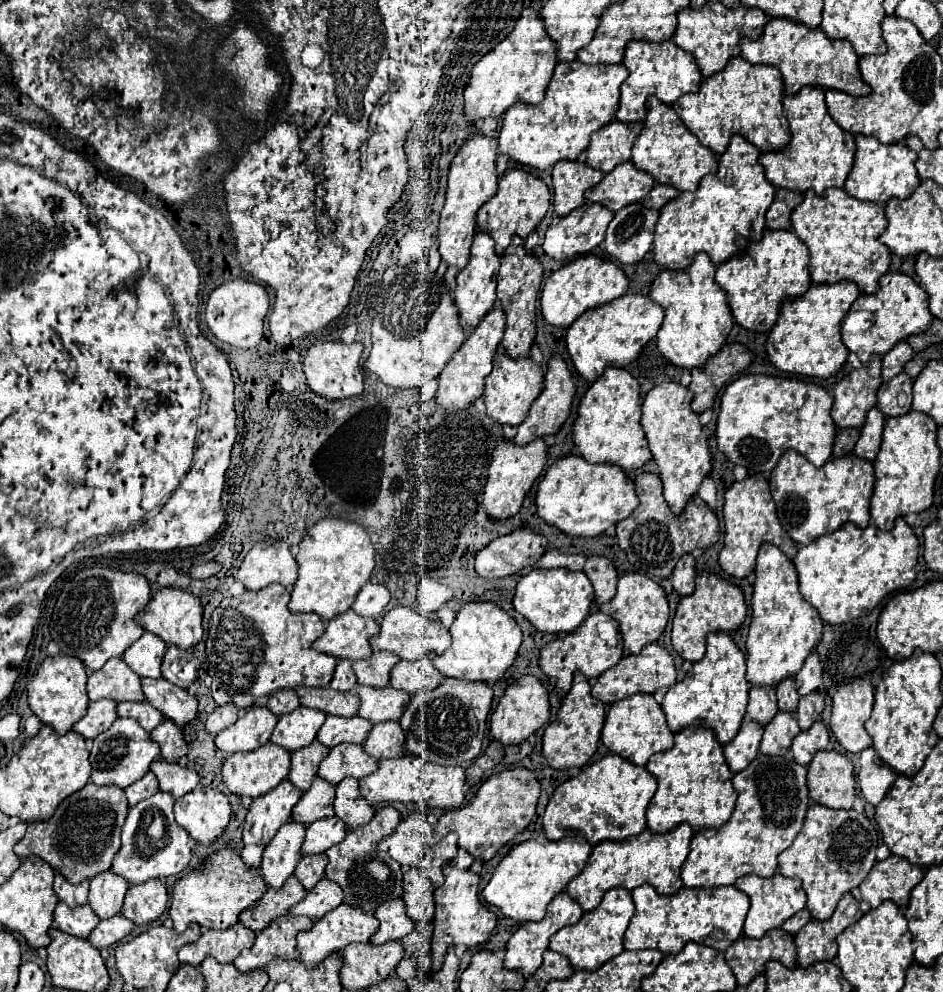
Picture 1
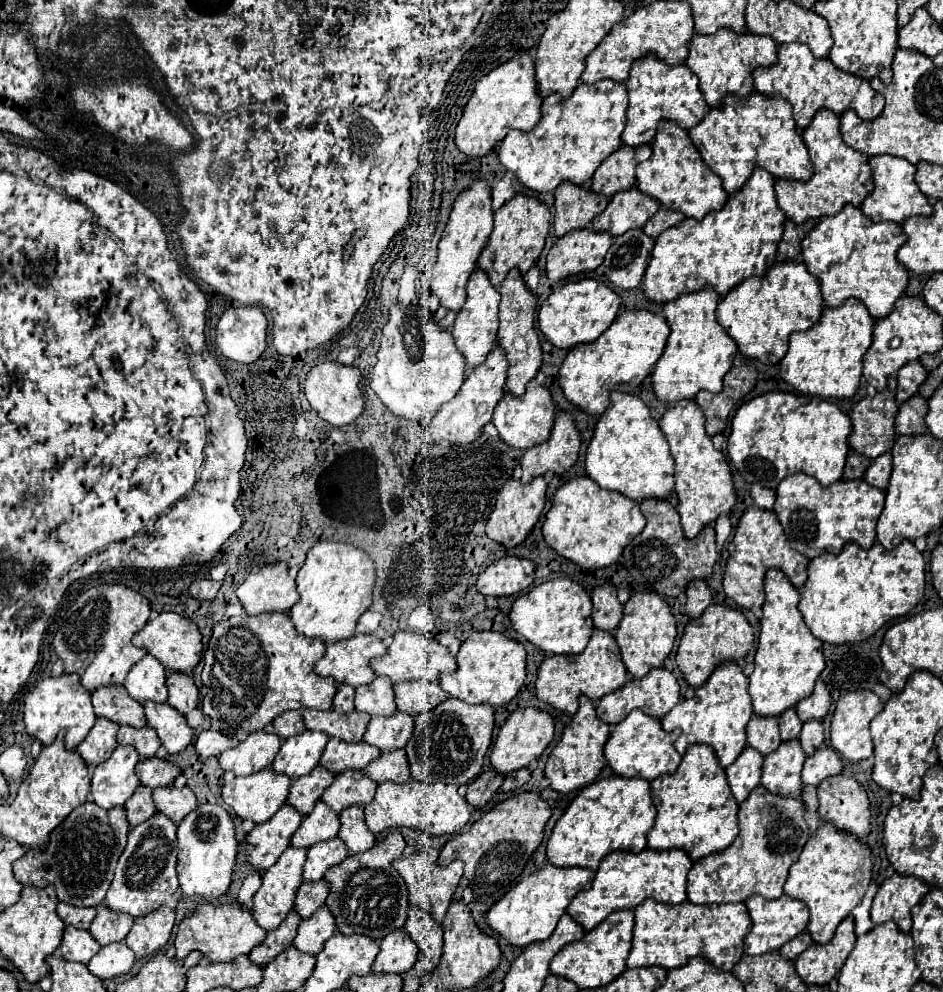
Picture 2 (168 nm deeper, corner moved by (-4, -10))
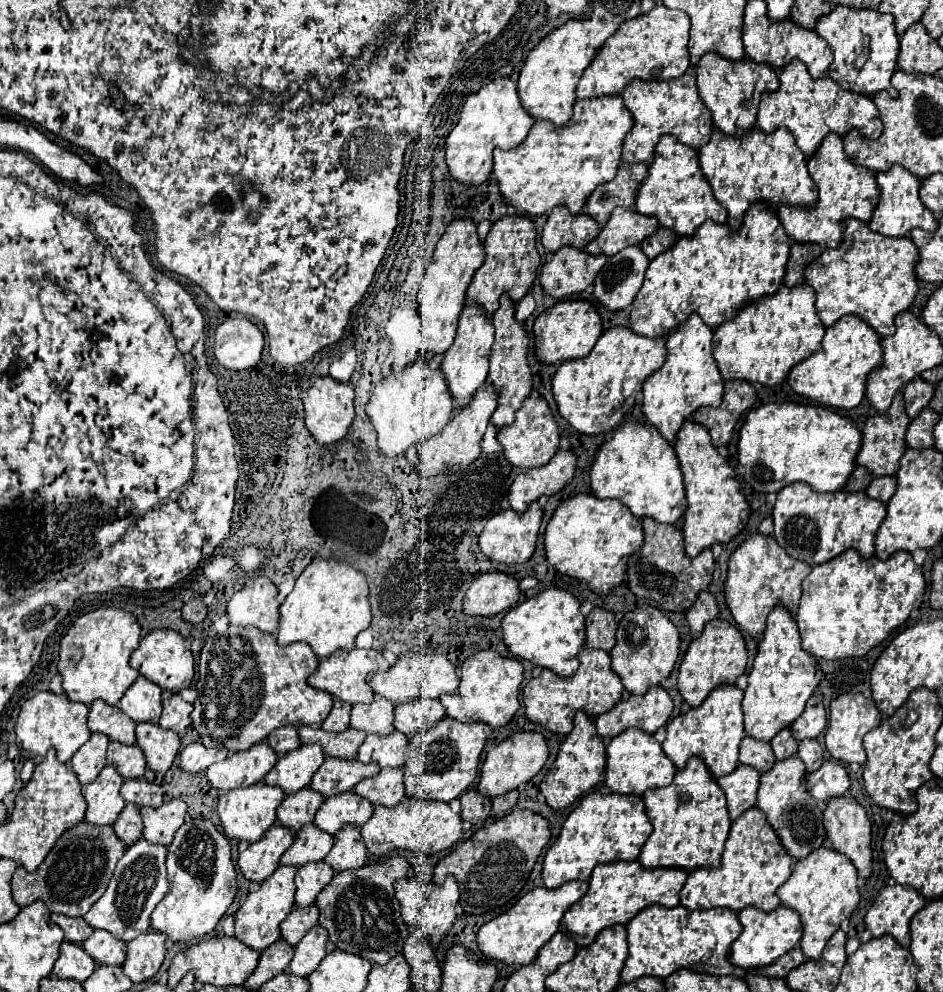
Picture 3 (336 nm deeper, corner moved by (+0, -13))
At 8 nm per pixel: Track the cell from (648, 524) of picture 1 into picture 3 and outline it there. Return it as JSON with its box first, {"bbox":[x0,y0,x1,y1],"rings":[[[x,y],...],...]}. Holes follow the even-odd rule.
{"bbox":[628,518,714,612],"rings":[[[644,518],[642,526],[646,534],[644,546],[628,562],[630,592],[634,596],[652,600],[658,608],[668,612],[688,610],[696,602],[698,594],[706,590],[712,580],[712,572],[714,572],[712,550],[704,550],[696,558],[688,558],[684,552],[684,538],[674,526],[654,522],[652,518]]]}

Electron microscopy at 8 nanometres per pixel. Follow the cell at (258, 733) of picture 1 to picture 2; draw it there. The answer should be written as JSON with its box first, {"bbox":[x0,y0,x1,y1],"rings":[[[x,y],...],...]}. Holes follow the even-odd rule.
{"bbox":[218,729,282,775],"rings":[[[260,729],[260,731],[250,733],[238,747],[224,751],[224,753],[218,757],[218,761],[220,761],[220,767],[222,767],[224,771],[232,771],[234,775],[252,775],[252,773],[256,773],[256,771],[272,765],[276,753],[278,753],[278,749],[280,749],[280,745],[282,745],[282,741],[280,741],[278,735]]]}

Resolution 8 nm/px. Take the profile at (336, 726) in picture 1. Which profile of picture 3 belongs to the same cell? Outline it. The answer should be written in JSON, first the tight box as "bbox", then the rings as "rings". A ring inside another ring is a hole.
{"bbox":[310,758,380,798],"rings":[[[326,758],[318,772],[314,774],[310,788],[330,798],[342,792],[352,790],[360,780],[372,778],[380,772],[376,766],[362,766],[358,760],[340,762],[340,758]]]}

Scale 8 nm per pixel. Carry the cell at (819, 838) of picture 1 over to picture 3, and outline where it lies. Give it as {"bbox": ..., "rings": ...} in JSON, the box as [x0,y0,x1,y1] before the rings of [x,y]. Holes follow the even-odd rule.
{"bbox":[778,846,860,960],"rings":[[[822,846],[820,850],[808,854],[808,858],[796,862],[788,882],[778,888],[778,898],[782,906],[792,908],[800,914],[804,926],[800,948],[808,960],[818,960],[826,942],[840,928],[840,924],[856,910],[860,902],[858,872],[852,862],[848,862],[848,858],[840,856],[840,852]]]}

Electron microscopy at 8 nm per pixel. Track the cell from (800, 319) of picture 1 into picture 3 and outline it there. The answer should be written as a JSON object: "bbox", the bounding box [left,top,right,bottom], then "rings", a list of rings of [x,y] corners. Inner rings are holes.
{"bbox":[788,318,882,408],"rings":[[[842,318],[836,326],[830,326],[824,334],[822,348],[810,358],[796,364],[788,374],[788,384],[792,390],[812,402],[832,408],[856,408],[866,392],[866,382],[872,370],[882,364],[882,344],[880,336],[860,318]]]}

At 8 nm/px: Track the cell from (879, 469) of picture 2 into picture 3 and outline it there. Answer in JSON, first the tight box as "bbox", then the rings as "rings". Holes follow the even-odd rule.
{"bbox":[866,478,896,502],"rings":[[[874,478],[872,480],[872,486],[868,486],[866,494],[874,500],[880,500],[880,502],[888,502],[896,492],[896,478]]]}

